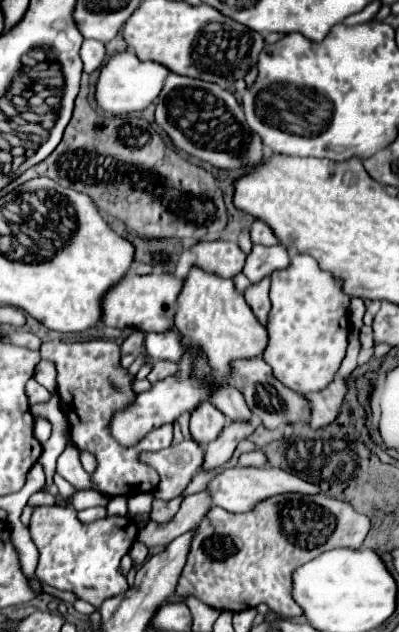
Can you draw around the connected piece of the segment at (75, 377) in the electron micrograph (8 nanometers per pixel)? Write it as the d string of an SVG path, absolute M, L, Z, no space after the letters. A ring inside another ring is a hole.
M51 340L43 344L45 360L55 362L57 366L57 392L61 396L61 406L69 412L69 430L71 438L79 448L87 448L97 456L97 472L93 474L93 482L97 492L107 496L131 496L139 492L153 492L159 484L159 476L155 468L143 464L139 454L145 450L163 450L171 446L173 426L165 424L153 432L149 432L137 446L123 448L109 436L109 416L129 406L135 392L131 390L133 376L121 366L119 346L111 340L89 340L89 342L61 342ZM63 356L63 358L57 358ZM69 356L69 358L65 358Z

